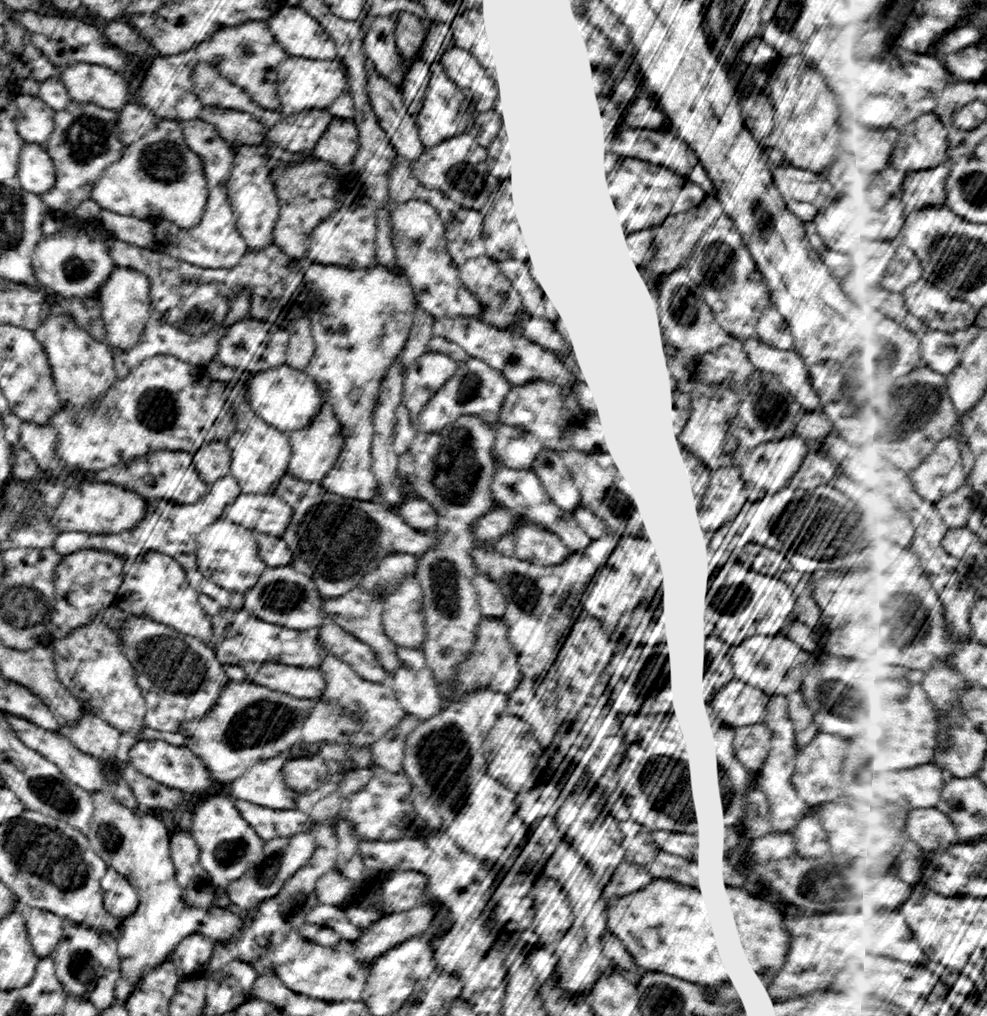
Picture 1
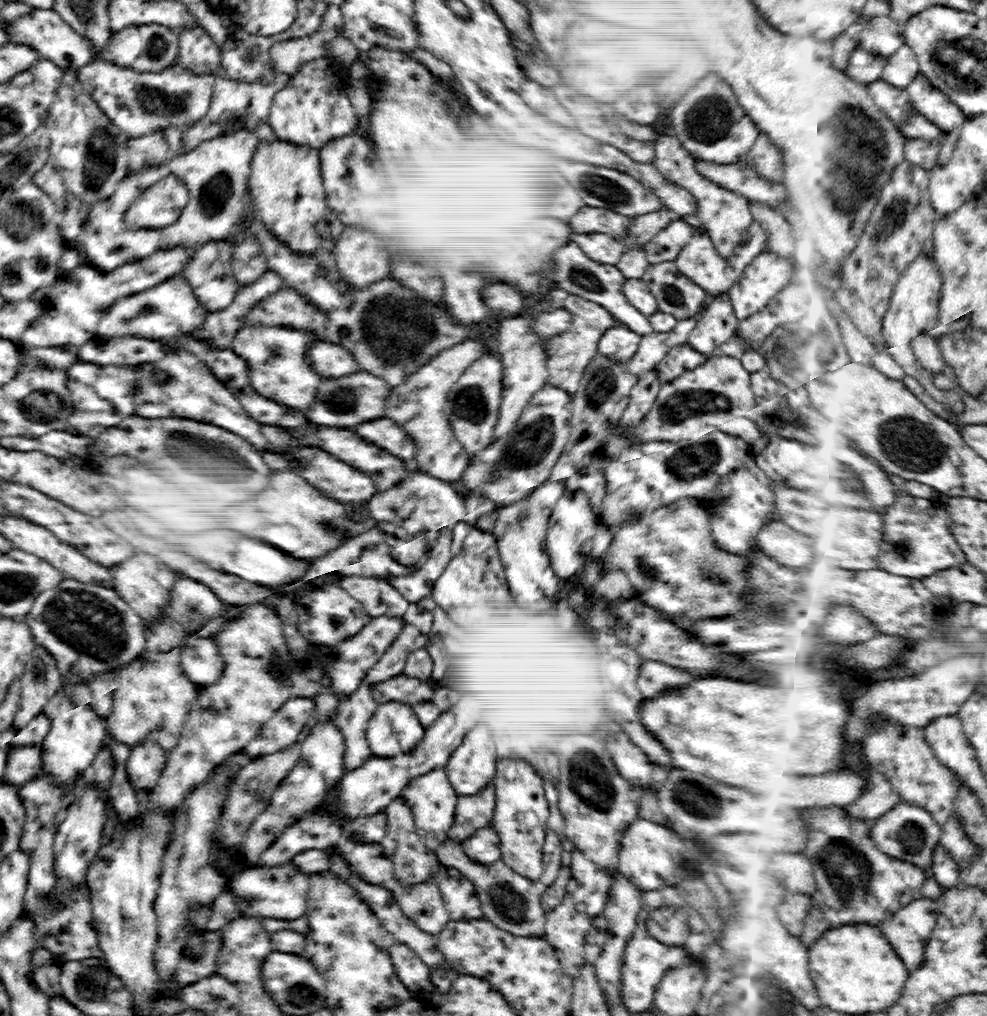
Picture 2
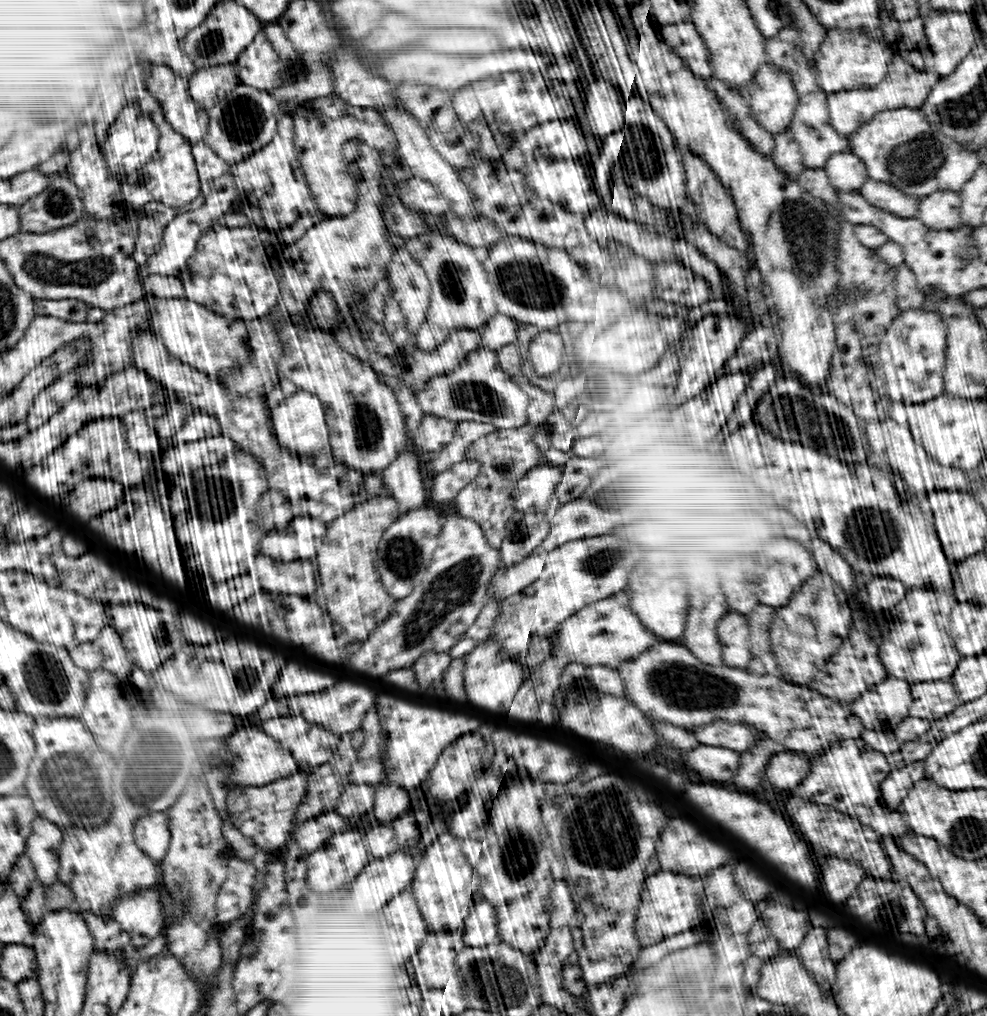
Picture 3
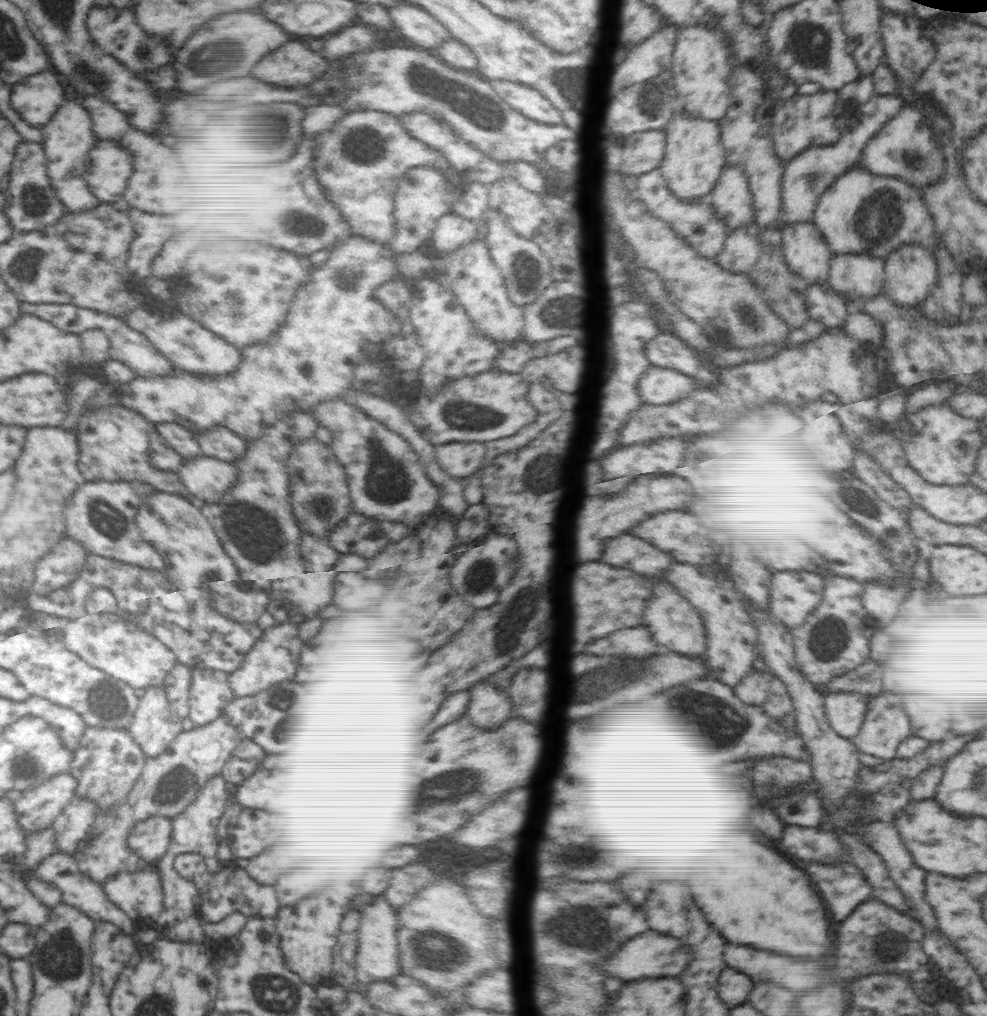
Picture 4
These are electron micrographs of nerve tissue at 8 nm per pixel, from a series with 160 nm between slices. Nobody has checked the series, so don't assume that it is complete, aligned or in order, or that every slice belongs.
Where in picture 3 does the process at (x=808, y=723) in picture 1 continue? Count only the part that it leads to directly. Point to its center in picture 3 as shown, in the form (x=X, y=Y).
(x=765, y=664)

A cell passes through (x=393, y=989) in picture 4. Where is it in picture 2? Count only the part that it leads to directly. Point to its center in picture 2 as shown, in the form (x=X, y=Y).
(x=470, y=813)

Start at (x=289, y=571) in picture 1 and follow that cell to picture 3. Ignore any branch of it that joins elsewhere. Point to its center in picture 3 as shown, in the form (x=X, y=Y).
(x=301, y=539)

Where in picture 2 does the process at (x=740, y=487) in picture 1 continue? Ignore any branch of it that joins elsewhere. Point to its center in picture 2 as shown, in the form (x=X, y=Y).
(x=719, y=322)

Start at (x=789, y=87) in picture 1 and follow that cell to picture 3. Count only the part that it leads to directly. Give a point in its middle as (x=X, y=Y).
(x=722, y=18)

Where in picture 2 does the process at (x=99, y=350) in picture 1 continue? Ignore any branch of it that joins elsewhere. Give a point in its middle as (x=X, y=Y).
(x=144, y=153)

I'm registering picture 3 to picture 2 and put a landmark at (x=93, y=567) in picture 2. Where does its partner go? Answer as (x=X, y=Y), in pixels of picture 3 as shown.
(x=67, y=714)

